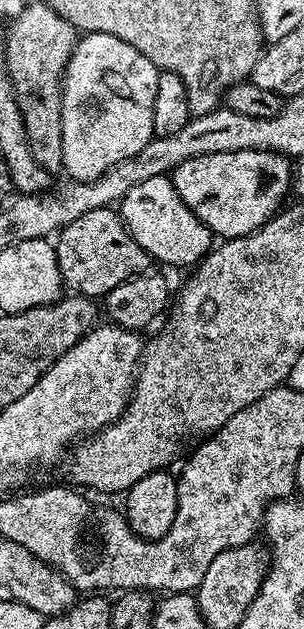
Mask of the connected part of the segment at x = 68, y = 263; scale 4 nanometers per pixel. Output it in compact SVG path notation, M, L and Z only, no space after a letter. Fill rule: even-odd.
M115 208L95 209L86 211L74 223L60 230L55 238L56 262L60 268L60 280L68 285L73 294L83 295L89 299L103 298L111 289L126 281L126 271L130 271L130 263L134 267L136 261L110 261L110 251L122 249L127 228L121 221L121 216Z

